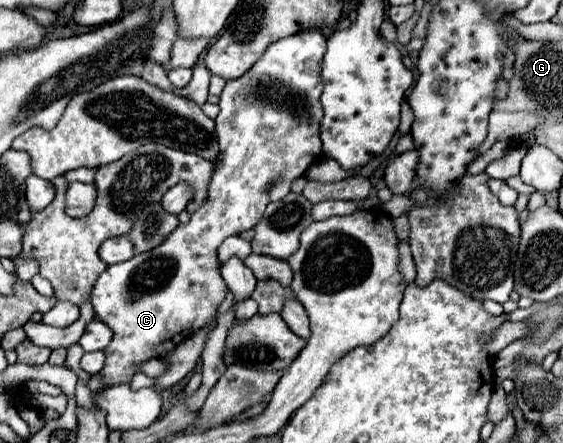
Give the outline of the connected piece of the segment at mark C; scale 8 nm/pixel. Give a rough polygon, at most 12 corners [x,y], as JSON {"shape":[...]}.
{"shape":[[319,31],[227,81],[207,201],[109,265],[105,387],[213,319],[217,247],[319,159]]}

